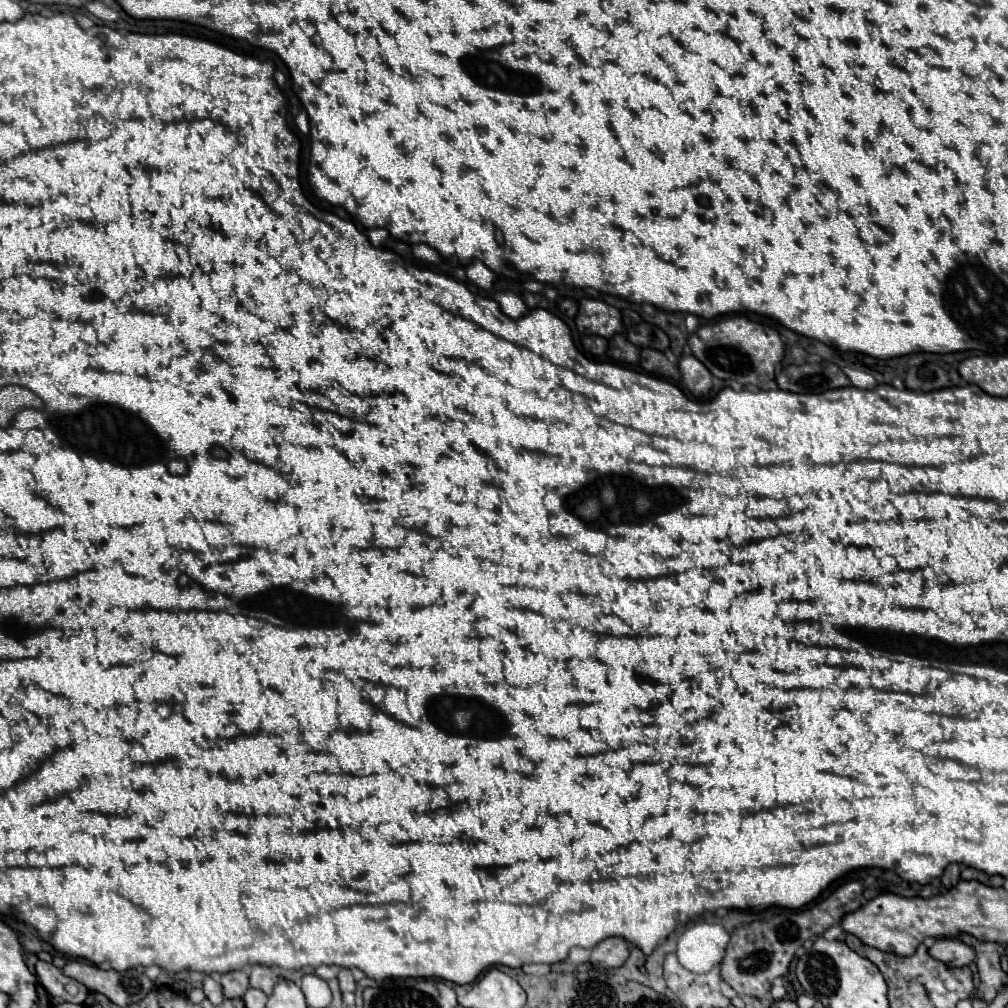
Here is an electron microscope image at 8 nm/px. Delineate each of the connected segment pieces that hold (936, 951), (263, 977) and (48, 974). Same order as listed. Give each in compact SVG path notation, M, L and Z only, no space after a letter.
M939 938L931 944L929 954L947 964L949 968L957 968L957 966L967 966L973 960L973 948L969 948L967 944L963 944L957 938Z
M255 964L251 968L251 986L253 988L259 988L263 990L265 994L269 994L273 990L277 982L277 976L273 974L273 970L269 966L261 966L261 964Z
M39 960L37 966L35 966L35 970L37 970L37 976L39 976L39 982L45 986L45 990L49 994L59 996L61 1000L73 1002L73 1004L83 1004L85 1002L89 990L81 982L65 976L51 962L41 962Z

